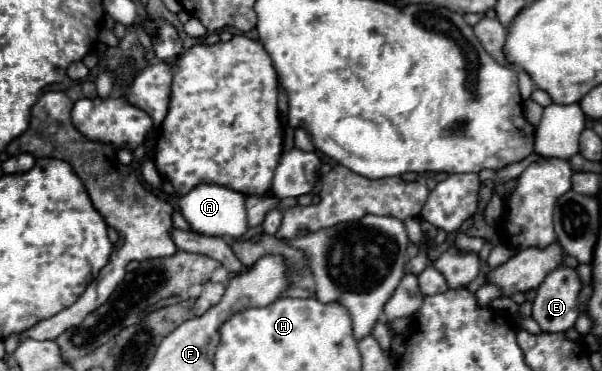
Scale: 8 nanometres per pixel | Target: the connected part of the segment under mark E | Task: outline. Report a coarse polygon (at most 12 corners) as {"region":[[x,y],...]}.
{"region":[[558,266],[538,288],[532,318],[566,332],[580,316],[582,280]]}

